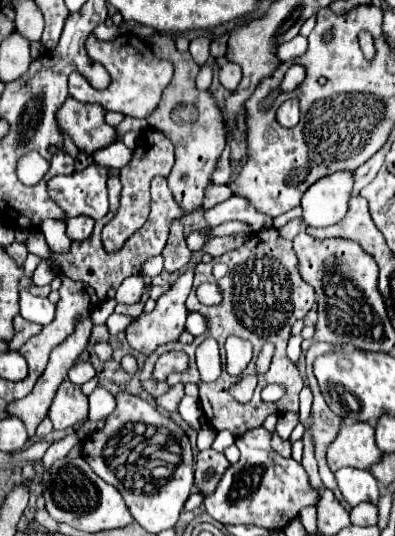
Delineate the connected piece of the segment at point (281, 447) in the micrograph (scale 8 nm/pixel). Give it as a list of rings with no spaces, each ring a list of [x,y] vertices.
[[[274,432],[274,436],[272,436],[272,448],[274,448],[280,456],[290,458],[290,442],[288,442],[288,440],[282,440],[282,438],[278,436],[278,432]]]

